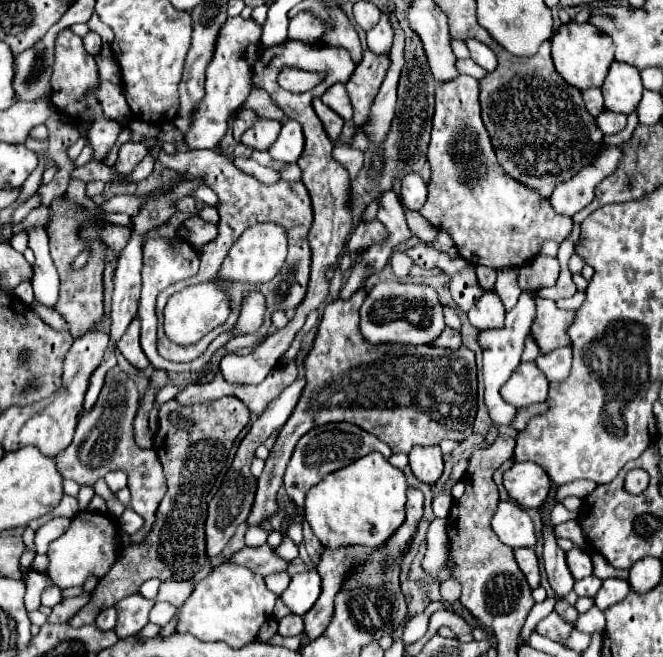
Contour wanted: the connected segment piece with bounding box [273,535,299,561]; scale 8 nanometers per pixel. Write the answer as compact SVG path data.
M285 535L285 541L283 541L279 547L275 547L275 549L273 549L273 553L275 553L277 557L285 559L285 561L293 561L293 559L299 555L297 545L295 545L291 539L287 539L287 535Z

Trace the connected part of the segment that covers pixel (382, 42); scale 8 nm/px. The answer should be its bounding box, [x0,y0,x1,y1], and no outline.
[367,9,393,55]

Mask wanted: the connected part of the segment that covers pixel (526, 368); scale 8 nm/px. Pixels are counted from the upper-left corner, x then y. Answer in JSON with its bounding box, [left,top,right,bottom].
[501,363,549,407]

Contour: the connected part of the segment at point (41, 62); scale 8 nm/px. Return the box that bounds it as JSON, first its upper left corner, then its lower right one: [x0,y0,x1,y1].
[13,29,57,101]

